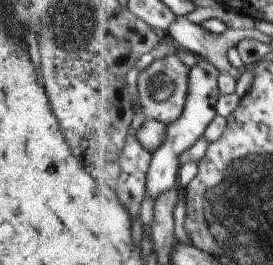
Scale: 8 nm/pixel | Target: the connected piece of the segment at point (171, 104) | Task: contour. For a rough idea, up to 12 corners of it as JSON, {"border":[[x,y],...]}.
{"border":[[170,55],[140,67],[141,116],[184,115],[189,66]]}

